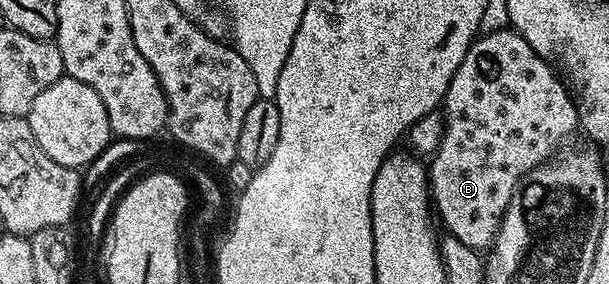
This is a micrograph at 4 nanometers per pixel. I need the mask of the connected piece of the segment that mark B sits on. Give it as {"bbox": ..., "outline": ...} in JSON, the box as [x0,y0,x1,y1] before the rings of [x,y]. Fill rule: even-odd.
{"bbox":[428,31,579,249],"outline":[[[486,31],[474,39],[467,57],[459,65],[443,100],[445,132],[443,141],[428,164],[432,202],[441,210],[444,230],[465,246],[485,249],[492,244],[511,197],[522,179],[555,152],[579,127],[577,105],[572,94],[553,67],[523,41],[518,31]]]}

